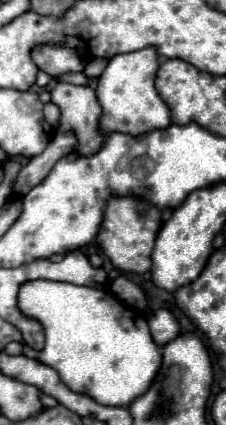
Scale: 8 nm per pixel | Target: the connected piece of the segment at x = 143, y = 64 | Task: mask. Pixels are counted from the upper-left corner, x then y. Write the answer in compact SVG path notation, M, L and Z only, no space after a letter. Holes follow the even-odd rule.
M148 46L136 52L128 54L116 54L110 58L106 70L98 78L96 94L98 102L102 106L102 116L98 120L98 130L102 134L110 132L126 132L132 136L140 136L148 130L156 128L166 128L170 124L170 112L164 100L160 100L156 88L154 88L154 78L158 70L158 52L156 48ZM150 124L150 128L148 128Z

